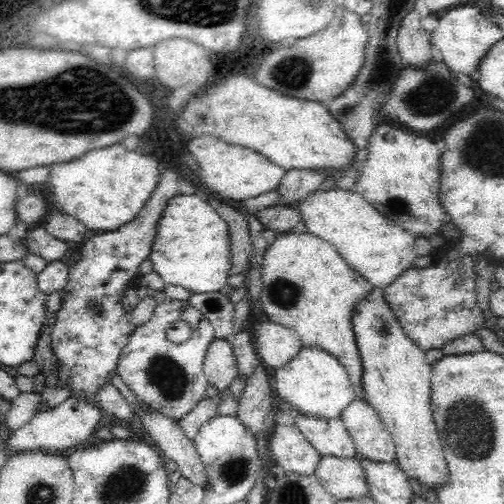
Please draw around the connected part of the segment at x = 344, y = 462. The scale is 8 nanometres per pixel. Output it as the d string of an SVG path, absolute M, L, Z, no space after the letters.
M320 455L313 475L337 501L370 495L362 467L354 457Z

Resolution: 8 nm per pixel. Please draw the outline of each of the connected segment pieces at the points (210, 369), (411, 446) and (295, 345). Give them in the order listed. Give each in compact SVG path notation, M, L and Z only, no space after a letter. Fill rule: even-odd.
M214 339L206 352L203 371L207 383L219 391L228 390L237 374L230 339Z
M373 286L369 293L358 299L351 310L352 331L362 365L361 387L365 398L379 414L386 430L395 444L397 465L406 474L414 476L421 483L435 490L436 485L447 481L447 466L438 438L431 409L431 374L433 364L426 359L425 350L418 347L402 329L398 317L390 309L384 288Z
M268 318L256 322L251 330L255 353L265 367L277 369L284 366L303 347L296 332Z

